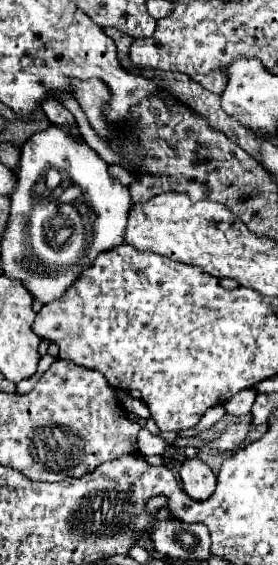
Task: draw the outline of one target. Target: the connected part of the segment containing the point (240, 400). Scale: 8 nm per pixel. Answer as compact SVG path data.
M243 390L243 392L239 392L239 396L233 396L223 406L225 406L227 414L231 414L231 416L247 416L251 412L255 396L257 396L255 390Z

